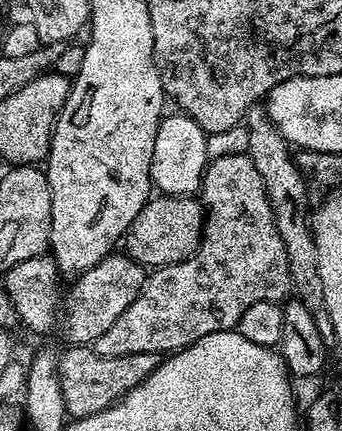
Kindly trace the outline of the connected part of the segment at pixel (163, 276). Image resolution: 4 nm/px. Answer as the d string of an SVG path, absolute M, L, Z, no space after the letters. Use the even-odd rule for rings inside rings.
M242 151L226 153L215 161L213 158L202 177L200 200L208 208L204 213L202 241L198 250L188 259L165 265L163 269L153 270L147 276L136 299L132 299L116 323L112 323L112 327L108 327L108 331L104 331L104 335L94 341L92 347L100 355L169 355L179 349L187 349L196 343L196 339L204 339L204 335L233 330L240 315L244 315L252 303L282 303L287 300L292 289L288 255L285 254L284 242L277 231L264 181L253 166L252 159Z

